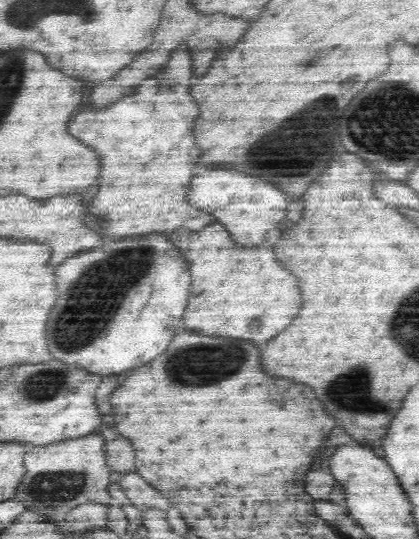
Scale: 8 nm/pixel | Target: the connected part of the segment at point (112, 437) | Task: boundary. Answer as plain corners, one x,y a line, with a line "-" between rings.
108,428
100,432
102,437
102,450
106,467
109,472
121,474
133,473
135,470
134,450
128,444
128,440
118,436
114,428

